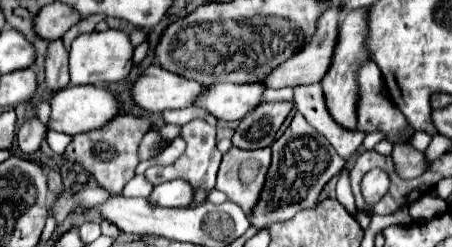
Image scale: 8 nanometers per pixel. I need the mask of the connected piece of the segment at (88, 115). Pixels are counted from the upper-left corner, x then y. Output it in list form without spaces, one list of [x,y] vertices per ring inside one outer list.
[[[66,86],[60,92],[52,96],[52,118],[50,128],[64,134],[82,134],[90,130],[104,128],[108,122],[112,122],[122,112],[122,102],[108,90],[100,86]]]

